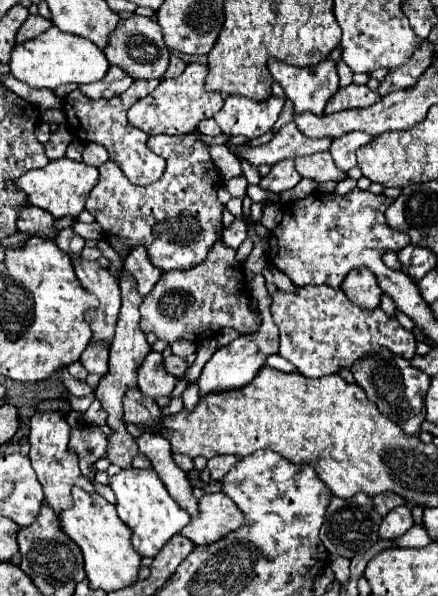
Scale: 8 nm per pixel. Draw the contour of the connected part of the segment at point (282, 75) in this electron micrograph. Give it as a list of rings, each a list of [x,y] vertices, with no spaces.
[[[278,59],[268,61],[274,81],[278,81],[286,97],[294,103],[294,111],[322,113],[326,101],[338,91],[338,71],[332,59],[312,67],[294,67]]]

